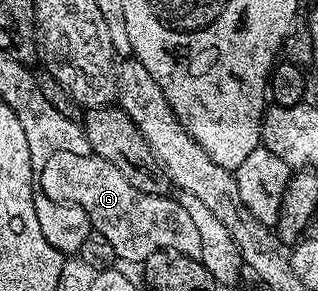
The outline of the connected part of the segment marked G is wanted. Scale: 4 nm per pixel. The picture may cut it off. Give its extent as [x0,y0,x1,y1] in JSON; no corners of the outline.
[37,151,201,263]

